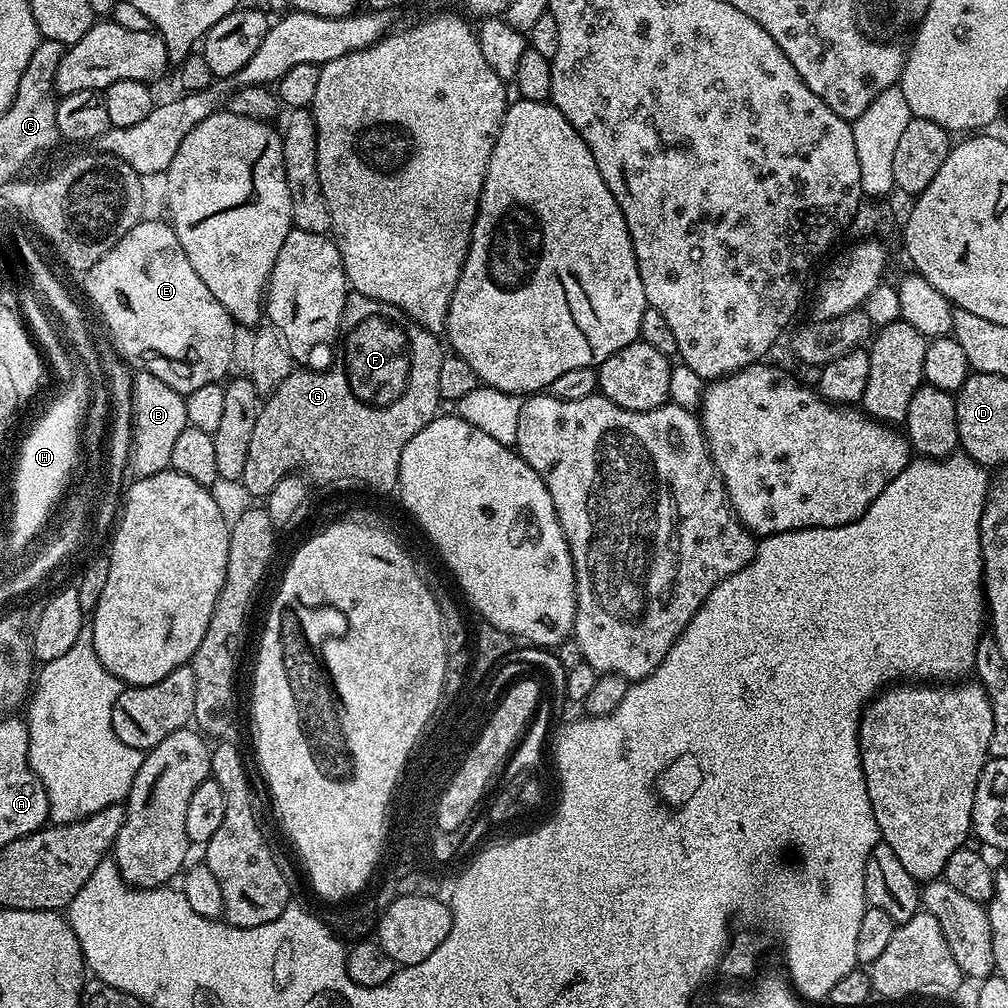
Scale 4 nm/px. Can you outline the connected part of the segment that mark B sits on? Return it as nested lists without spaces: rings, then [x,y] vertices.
[[[143,370],[137,371],[132,377],[132,396],[131,471],[136,471],[137,477],[167,472],[174,442],[182,435],[182,430],[190,427],[184,396],[178,390],[166,386],[162,378],[154,378],[154,374]]]

